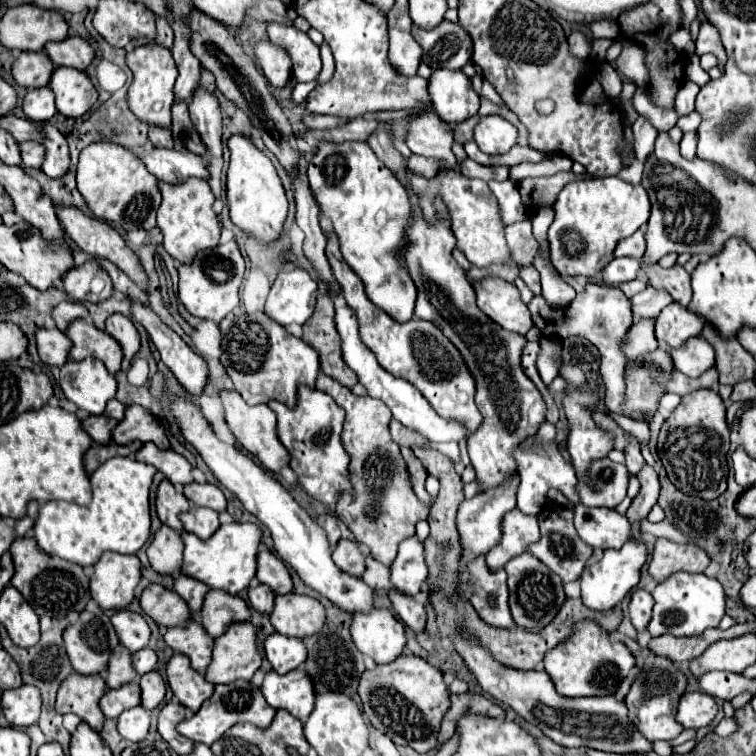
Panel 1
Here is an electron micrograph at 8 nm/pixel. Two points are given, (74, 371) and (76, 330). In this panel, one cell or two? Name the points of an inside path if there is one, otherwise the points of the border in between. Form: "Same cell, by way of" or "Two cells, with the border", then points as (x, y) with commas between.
Two cells, with the border (69, 359), (80, 361), (84, 360), (84, 358), (89, 357), (98, 358), (98, 360), (101, 360), (106, 365), (108, 372), (114, 375)

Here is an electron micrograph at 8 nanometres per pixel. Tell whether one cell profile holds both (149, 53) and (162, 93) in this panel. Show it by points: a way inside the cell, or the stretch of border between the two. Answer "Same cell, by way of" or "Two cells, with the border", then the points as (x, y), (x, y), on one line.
Same cell, by way of (159, 77)

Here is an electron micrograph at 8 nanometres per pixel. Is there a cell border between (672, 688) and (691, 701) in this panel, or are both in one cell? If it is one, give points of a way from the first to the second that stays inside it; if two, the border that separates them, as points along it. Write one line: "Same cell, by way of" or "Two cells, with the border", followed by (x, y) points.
Two cells, with the border (685, 692), (685, 694), (680, 698), (675, 717), (675, 719), (680, 724), (682, 724), (682, 726), (685, 729)

